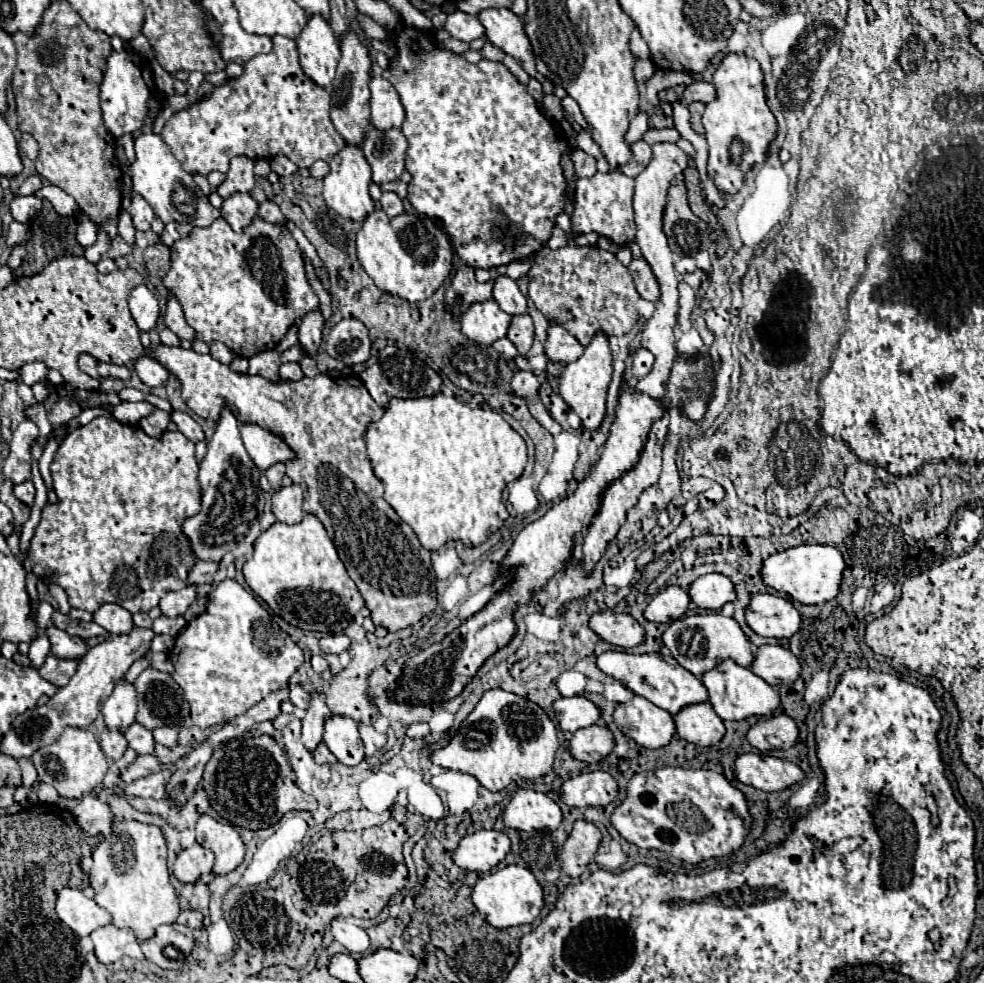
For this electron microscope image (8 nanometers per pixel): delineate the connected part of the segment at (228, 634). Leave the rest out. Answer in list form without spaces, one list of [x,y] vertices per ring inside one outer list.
[[[224,579],[212,587],[206,611],[188,623],[186,631],[176,637],[176,645],[172,649],[172,661],[176,667],[172,677],[182,687],[184,697],[190,703],[192,723],[202,729],[226,723],[260,703],[270,693],[286,687],[288,679],[304,663],[302,649],[288,633],[284,633],[278,625],[272,625],[272,615],[238,581]]]

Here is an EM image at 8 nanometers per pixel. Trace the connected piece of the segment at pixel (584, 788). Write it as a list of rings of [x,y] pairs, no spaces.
[[[590,771],[578,777],[572,777],[560,787],[560,801],[568,807],[596,807],[608,805],[616,799],[618,785],[604,771]]]

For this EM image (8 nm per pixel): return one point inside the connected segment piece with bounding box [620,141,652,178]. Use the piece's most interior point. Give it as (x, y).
(641, 151)

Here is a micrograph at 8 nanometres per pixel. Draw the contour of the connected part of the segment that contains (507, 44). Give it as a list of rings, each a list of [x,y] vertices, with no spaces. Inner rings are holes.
[[[484,9],[478,19],[486,29],[486,39],[494,47],[502,49],[506,55],[512,55],[530,77],[544,81],[534,67],[534,53],[520,17],[516,17],[510,9]]]

